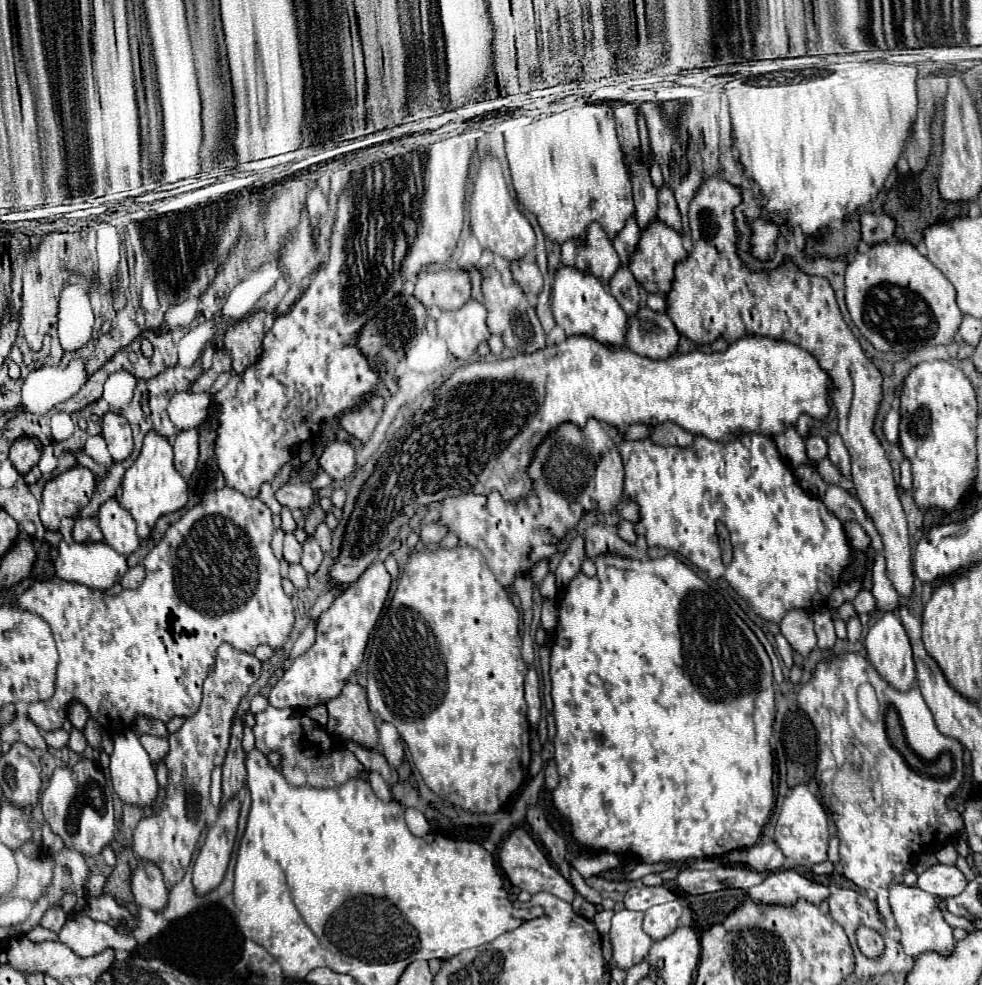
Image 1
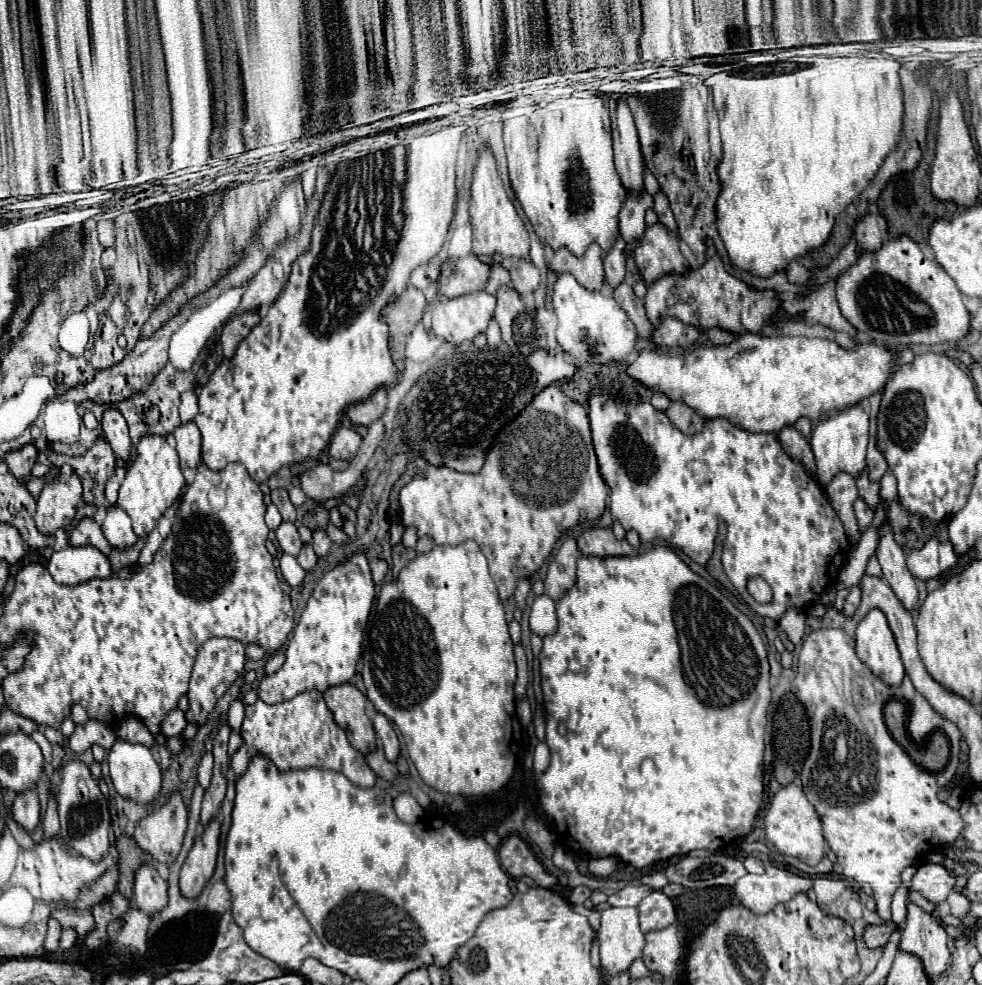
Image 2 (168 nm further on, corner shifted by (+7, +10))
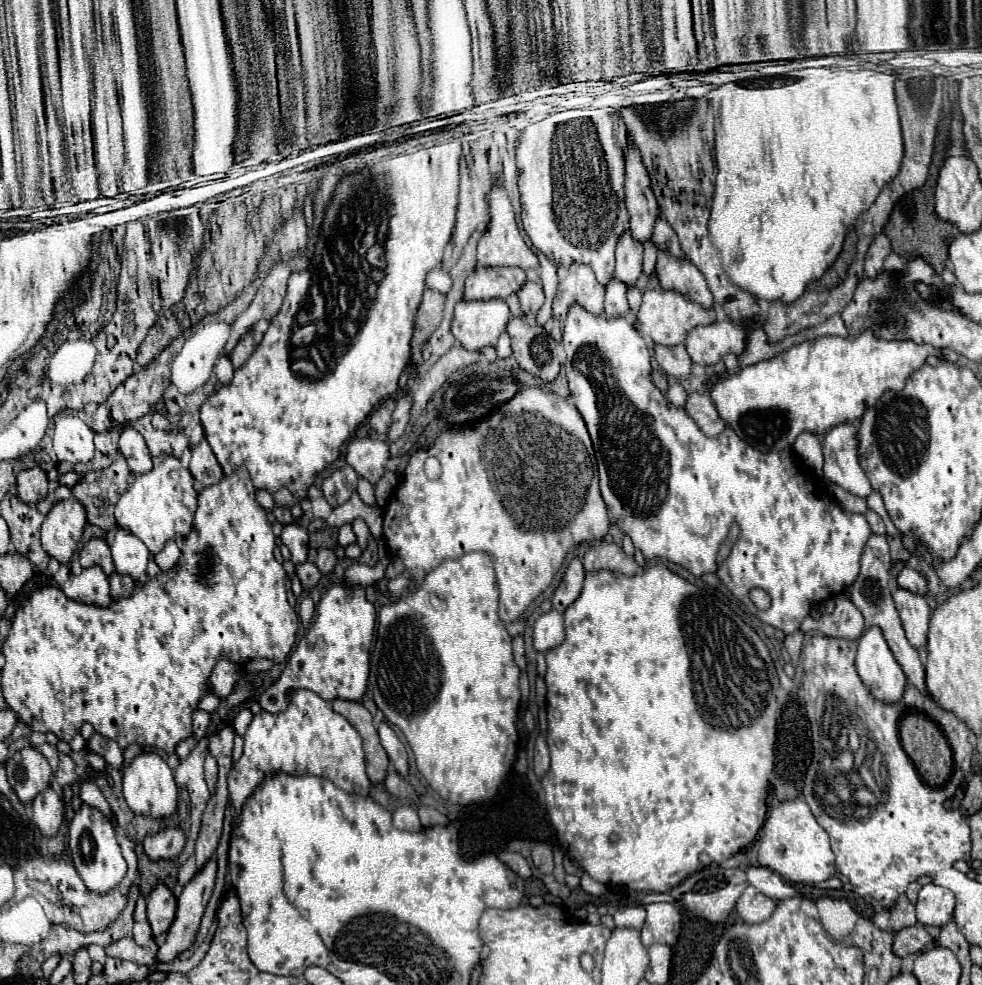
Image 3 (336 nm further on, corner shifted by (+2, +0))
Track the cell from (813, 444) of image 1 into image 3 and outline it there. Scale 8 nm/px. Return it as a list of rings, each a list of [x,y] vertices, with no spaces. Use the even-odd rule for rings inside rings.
[[[851,424],[833,426],[823,440],[823,456],[825,456],[825,482],[839,484],[847,492],[867,498],[873,490],[869,478],[859,466],[859,458],[855,454],[857,448],[857,430]]]

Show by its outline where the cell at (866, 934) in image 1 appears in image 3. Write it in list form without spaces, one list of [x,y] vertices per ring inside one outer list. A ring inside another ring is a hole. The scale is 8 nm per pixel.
[[[915,924],[915,926],[903,928],[895,934],[893,950],[903,958],[903,956],[909,956],[909,954],[919,954],[925,948],[929,948],[931,944],[933,944],[931,934],[921,924]]]

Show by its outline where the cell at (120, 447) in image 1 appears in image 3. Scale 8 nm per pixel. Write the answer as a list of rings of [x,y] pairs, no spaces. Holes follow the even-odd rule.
[[[127,426],[119,438],[119,450],[125,456],[133,474],[145,474],[153,468],[153,456],[145,444],[145,438],[131,426]]]

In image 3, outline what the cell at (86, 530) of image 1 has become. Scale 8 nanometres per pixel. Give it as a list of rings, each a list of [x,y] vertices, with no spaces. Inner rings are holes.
[[[93,538],[89,540],[83,550],[81,550],[81,566],[83,568],[91,568],[91,566],[101,566],[101,570],[111,576],[115,572],[113,560],[111,560],[111,552],[105,540],[101,538]]]

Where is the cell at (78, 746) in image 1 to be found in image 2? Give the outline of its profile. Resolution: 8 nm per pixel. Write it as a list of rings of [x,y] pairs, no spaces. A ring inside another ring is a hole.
[[[88,720],[82,726],[76,726],[74,734],[68,738],[68,748],[76,754],[86,752],[92,744],[100,744],[102,748],[110,750],[110,746],[116,740],[116,730],[106,726],[104,722],[96,722],[96,720]]]

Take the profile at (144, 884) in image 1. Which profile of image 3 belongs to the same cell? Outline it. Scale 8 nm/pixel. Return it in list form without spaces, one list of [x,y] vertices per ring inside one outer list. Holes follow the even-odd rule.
[[[159,884],[147,900],[149,924],[157,938],[169,930],[169,926],[175,920],[175,912],[177,912],[177,900],[173,892],[165,884]]]

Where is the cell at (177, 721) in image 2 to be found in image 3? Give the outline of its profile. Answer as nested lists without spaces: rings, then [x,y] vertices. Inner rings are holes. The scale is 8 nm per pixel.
[[[195,710],[193,714],[193,734],[195,738],[203,738],[207,734],[207,728],[211,724],[211,714],[203,710]]]

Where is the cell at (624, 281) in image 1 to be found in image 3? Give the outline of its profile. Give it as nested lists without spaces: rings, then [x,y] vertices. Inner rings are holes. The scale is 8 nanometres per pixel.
[[[683,344],[673,346],[673,348],[655,346],[655,358],[657,358],[659,366],[665,370],[665,374],[671,374],[675,378],[689,376],[691,366],[693,366],[693,362],[691,362]]]

